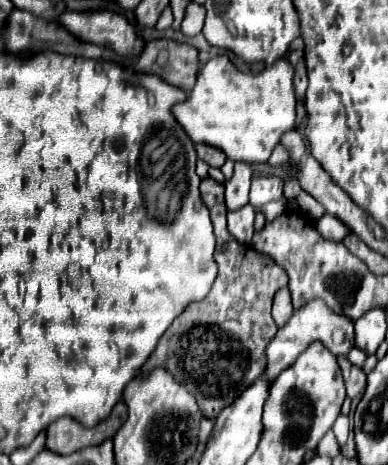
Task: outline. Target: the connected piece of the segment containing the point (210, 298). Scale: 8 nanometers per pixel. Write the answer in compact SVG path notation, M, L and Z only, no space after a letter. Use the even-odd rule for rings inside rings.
M210 176L200 182L202 198L210 210L214 236L216 236L216 264L218 278L200 302L192 302L176 322L164 332L158 348L148 362L140 368L138 378L152 372L152 368L166 366L166 370L180 382L198 402L202 414L210 420L234 402L266 368L264 348L276 334L278 326L270 314L274 292L288 284L286 272L272 262L272 258L258 254L258 264L248 264L246 248L238 244L226 228L224 184L218 184Z

